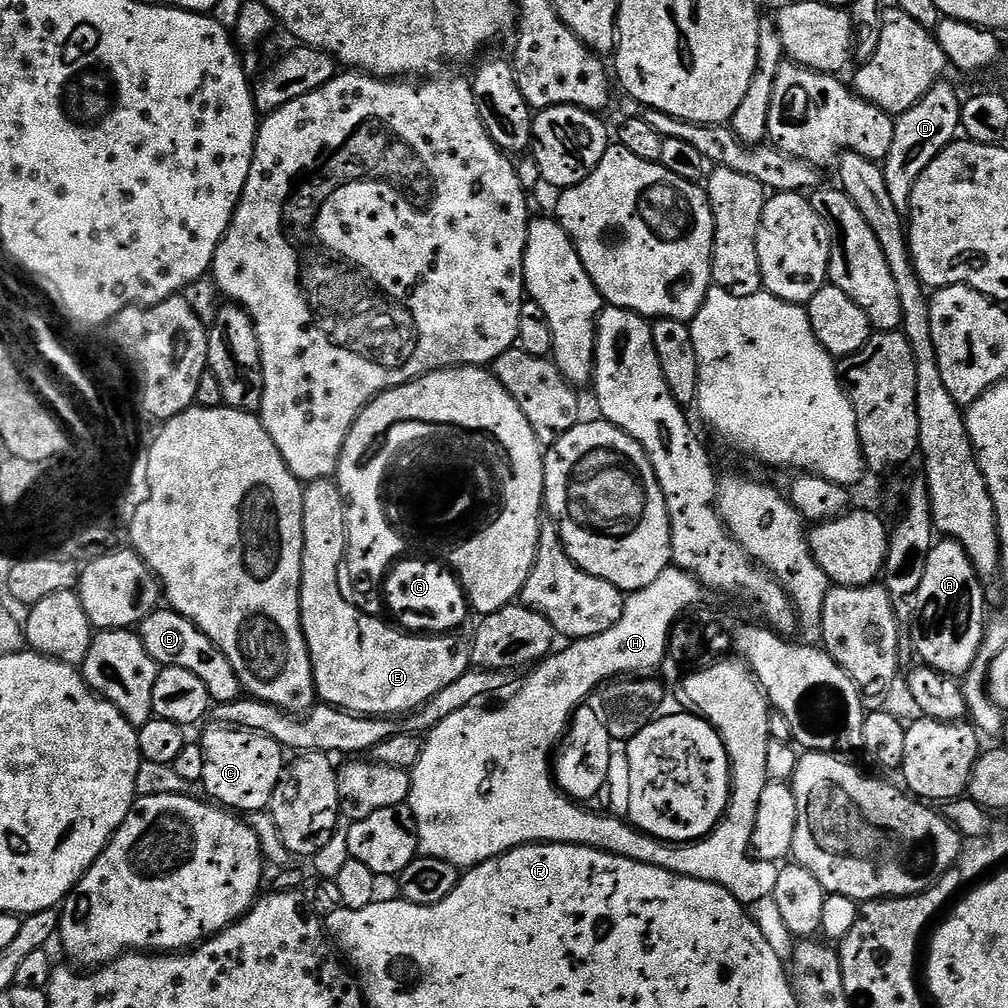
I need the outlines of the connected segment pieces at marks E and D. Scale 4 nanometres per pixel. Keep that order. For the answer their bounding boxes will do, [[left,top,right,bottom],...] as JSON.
[[300,479,473,718],[882,82,962,213]]

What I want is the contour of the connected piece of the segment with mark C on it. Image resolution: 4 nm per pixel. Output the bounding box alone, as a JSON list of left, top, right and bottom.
[199,726,286,814]

